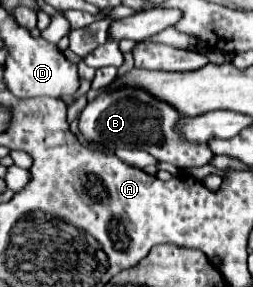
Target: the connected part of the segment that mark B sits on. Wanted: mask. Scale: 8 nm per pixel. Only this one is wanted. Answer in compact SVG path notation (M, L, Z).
M119 89L113 93L99 95L97 99L87 103L87 107L81 111L81 117L79 117L79 131L87 143L99 145L107 151L115 151L121 147L145 149L155 159L169 161L179 169L199 167L199 165L209 163L213 153L209 151L209 147L205 143L199 143L199 145L187 143L175 131L175 123L179 117L181 115L173 107L153 99L145 91Z

